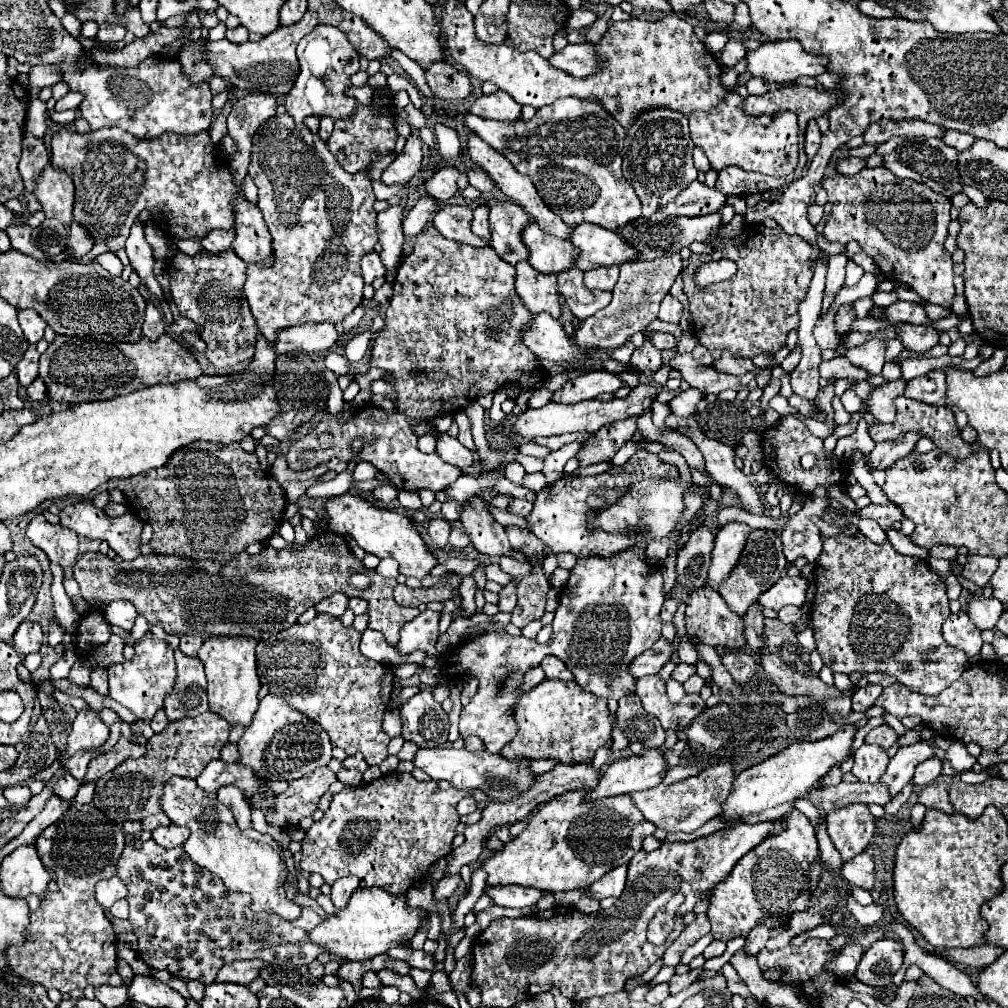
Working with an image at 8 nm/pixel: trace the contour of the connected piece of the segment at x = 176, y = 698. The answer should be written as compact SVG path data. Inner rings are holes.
M180 648L174 650L174 656L178 678L172 694L168 694L168 700L164 700L164 710L170 724L180 718L198 716L208 710L206 674L202 660L198 656L186 656Z

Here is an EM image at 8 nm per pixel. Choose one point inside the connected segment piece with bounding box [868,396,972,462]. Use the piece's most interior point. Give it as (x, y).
(936, 423)

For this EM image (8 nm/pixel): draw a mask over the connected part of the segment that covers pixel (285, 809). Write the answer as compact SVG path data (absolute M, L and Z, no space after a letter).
M320 768L312 774L288 782L286 792L278 794L274 800L274 808L266 812L266 822L278 828L298 826L304 816L314 814L322 794L328 792L334 780L336 774L330 768Z

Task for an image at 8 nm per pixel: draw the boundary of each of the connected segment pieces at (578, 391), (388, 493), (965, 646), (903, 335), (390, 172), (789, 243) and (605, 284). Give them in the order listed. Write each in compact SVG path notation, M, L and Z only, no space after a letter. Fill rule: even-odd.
M594 370L580 378L566 380L564 386L552 394L552 402L576 404L576 402L598 398L604 392L616 392L622 386L624 386L624 382L616 374L610 374L606 370ZM562 398L566 398L566 400L562 400Z
M386 482L384 486L380 486L380 488L374 490L374 496L380 498L380 500L384 500L384 502L388 502L388 500L394 500L398 496L398 490Z
M964 610L950 614L942 626L942 636L950 646L956 646L964 650L968 658L980 658L982 638L980 630L970 622L968 614Z
M896 322L892 326L896 328L896 338L910 352L928 352L938 344L938 330L932 326L914 326L906 322Z
M410 134L406 138L404 150L396 156L396 160L384 170L382 180L386 184L396 184L396 182L408 182L414 178L422 168L422 140L416 134Z
M746 224L744 232L736 238L724 238L718 230L706 242L714 246L714 252L692 254L684 270L684 294L690 302L694 334L714 358L720 358L724 348L742 358L754 358L760 352L778 352L786 334L800 322L798 306L808 292L814 262L820 256L818 248L808 246L800 236L784 234L780 228L764 228L762 224ZM720 258L738 264L736 276L726 282L698 288L694 282L696 270L704 262Z
M608 266L608 268L592 268L584 274L584 282L588 288L598 288L610 292L618 280L620 266Z

